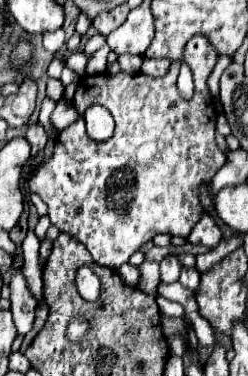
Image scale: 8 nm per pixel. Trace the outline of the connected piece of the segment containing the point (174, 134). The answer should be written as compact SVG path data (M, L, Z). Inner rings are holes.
M198 34L186 44L184 58L172 62L172 68L162 78L150 80L150 76L146 74L126 74L126 72L118 72L116 76L98 74L98 76L84 76L84 80L76 88L72 106L78 112L78 120L58 134L52 158L32 174L28 186L34 194L38 194L46 202L52 224L60 232L66 232L78 242L82 242L92 254L92 260L96 264L112 270L120 268L120 264L128 262L128 258L136 250L140 250L146 242L150 242L156 234L188 236L190 226L200 218L202 206L198 202L196 190L200 182L210 184L212 176L222 168L226 160L226 154L220 152L214 140L216 110L212 100L208 106L210 94L206 88L206 80L214 70L216 62L218 62L216 48L212 48L212 44L208 44L208 40L200 38ZM182 64L188 64L194 74L194 98L190 102L184 102L176 90L176 78ZM92 104L102 104L116 122L114 136L104 144L98 144L86 136L86 126L84 120L80 118L84 110Z

